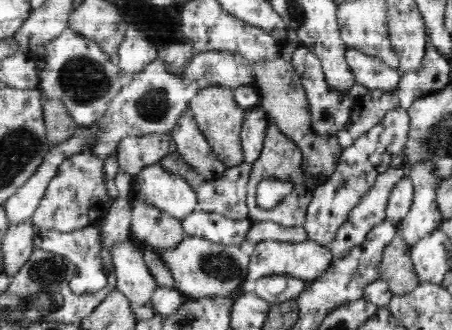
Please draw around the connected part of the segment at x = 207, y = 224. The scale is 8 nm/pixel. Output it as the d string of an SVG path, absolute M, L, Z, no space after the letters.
M198 209L182 221L184 233L201 237L212 244L241 249L248 242L248 233L253 221L248 217L234 221L216 212L205 212Z

